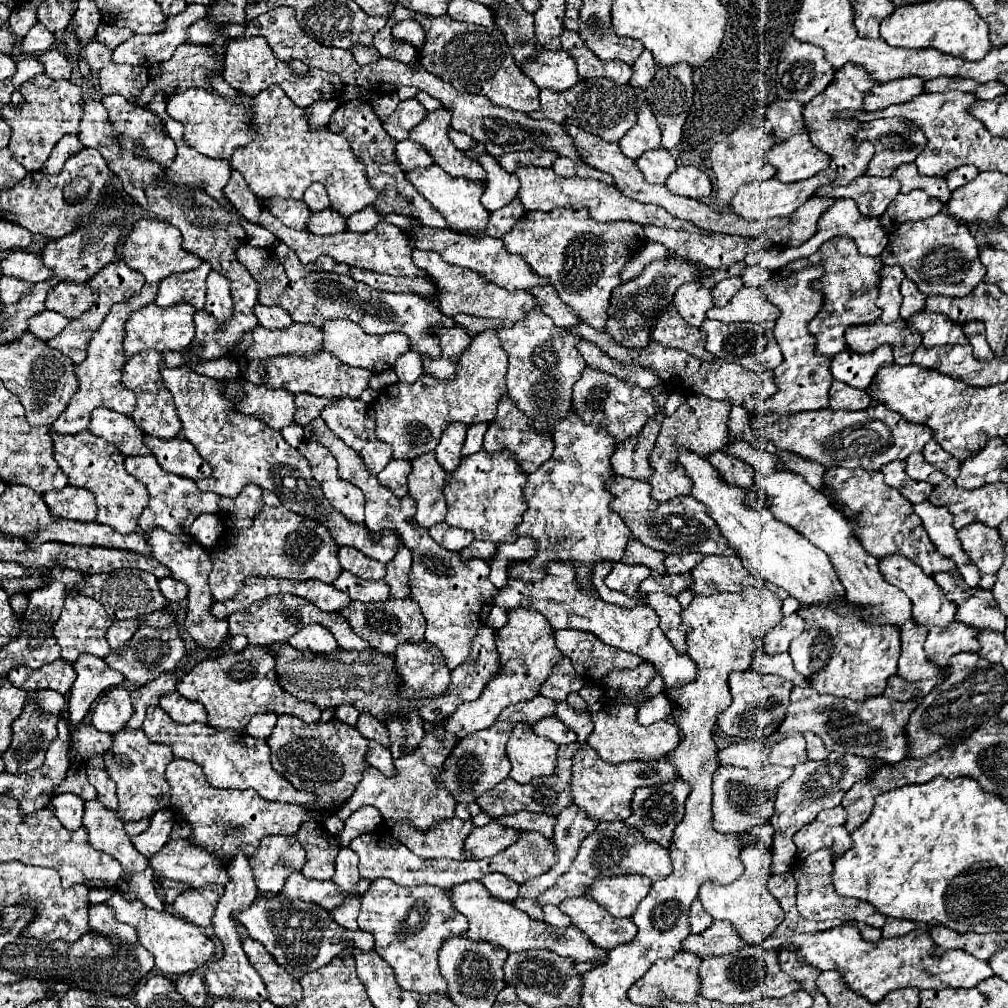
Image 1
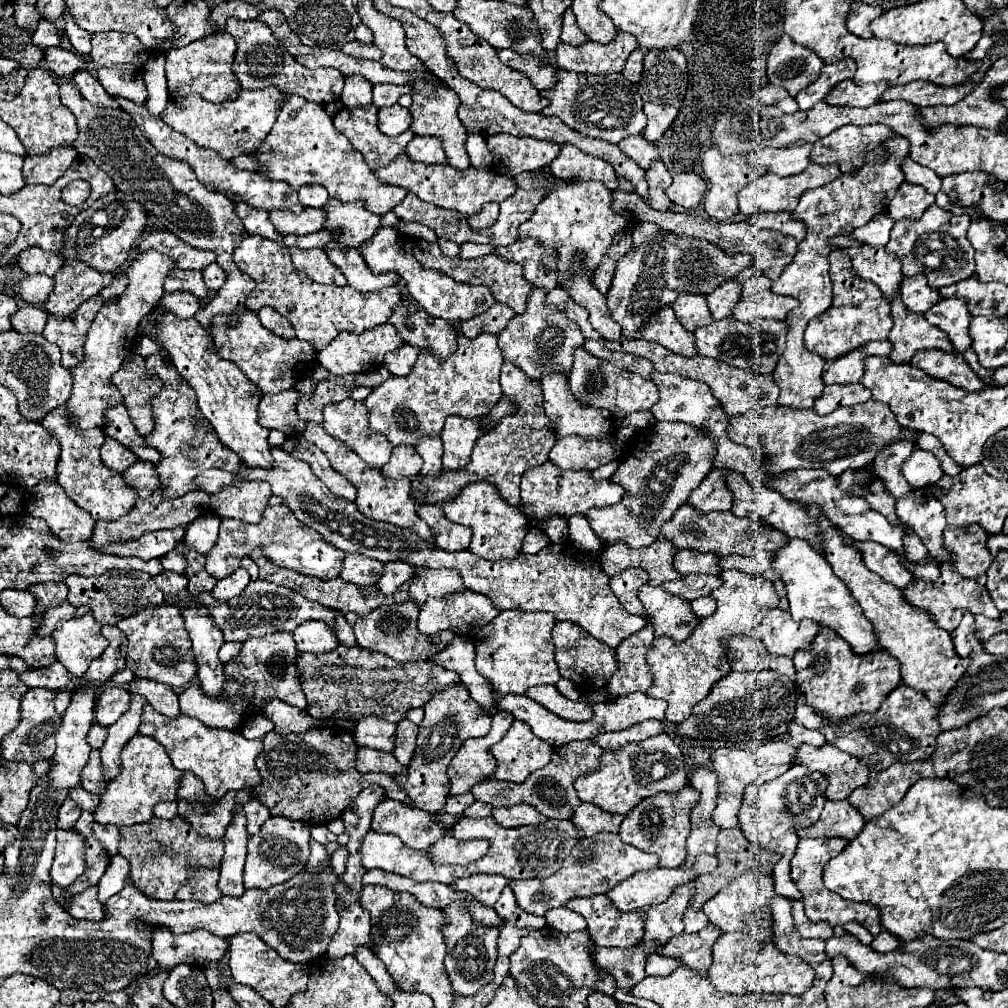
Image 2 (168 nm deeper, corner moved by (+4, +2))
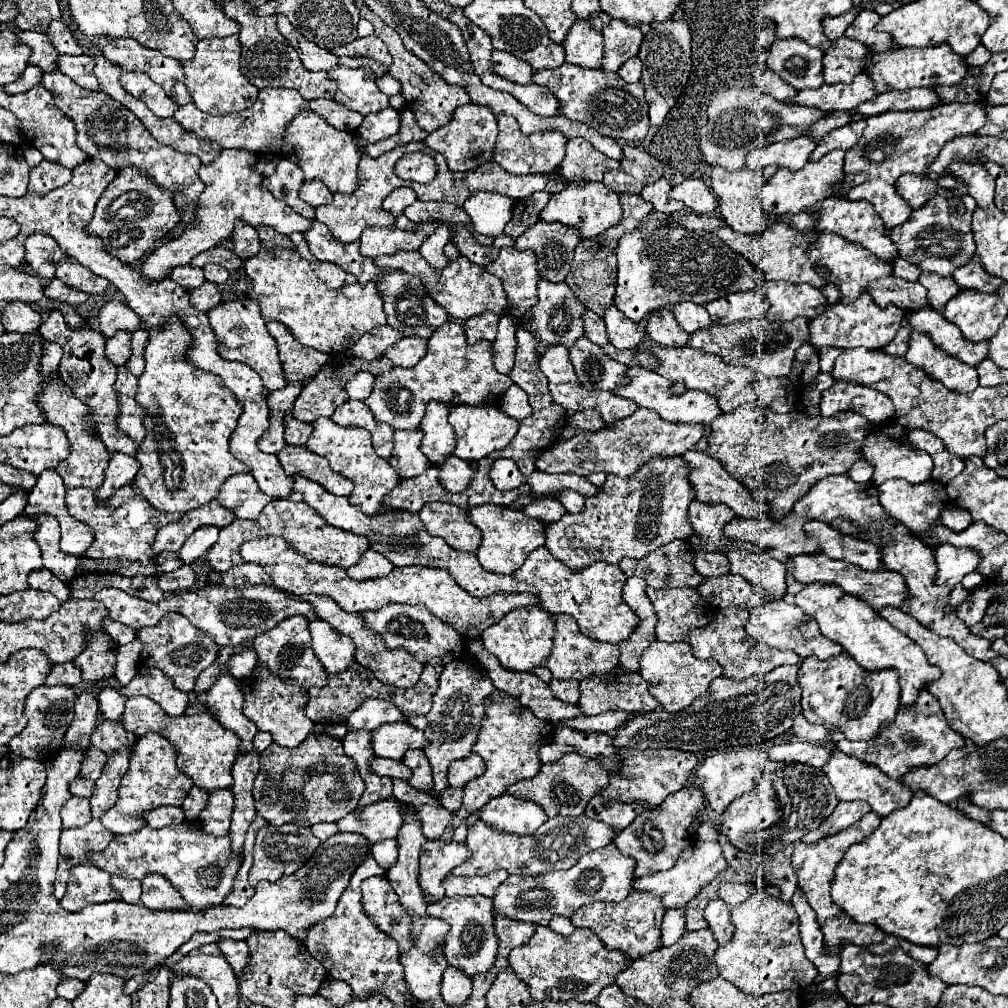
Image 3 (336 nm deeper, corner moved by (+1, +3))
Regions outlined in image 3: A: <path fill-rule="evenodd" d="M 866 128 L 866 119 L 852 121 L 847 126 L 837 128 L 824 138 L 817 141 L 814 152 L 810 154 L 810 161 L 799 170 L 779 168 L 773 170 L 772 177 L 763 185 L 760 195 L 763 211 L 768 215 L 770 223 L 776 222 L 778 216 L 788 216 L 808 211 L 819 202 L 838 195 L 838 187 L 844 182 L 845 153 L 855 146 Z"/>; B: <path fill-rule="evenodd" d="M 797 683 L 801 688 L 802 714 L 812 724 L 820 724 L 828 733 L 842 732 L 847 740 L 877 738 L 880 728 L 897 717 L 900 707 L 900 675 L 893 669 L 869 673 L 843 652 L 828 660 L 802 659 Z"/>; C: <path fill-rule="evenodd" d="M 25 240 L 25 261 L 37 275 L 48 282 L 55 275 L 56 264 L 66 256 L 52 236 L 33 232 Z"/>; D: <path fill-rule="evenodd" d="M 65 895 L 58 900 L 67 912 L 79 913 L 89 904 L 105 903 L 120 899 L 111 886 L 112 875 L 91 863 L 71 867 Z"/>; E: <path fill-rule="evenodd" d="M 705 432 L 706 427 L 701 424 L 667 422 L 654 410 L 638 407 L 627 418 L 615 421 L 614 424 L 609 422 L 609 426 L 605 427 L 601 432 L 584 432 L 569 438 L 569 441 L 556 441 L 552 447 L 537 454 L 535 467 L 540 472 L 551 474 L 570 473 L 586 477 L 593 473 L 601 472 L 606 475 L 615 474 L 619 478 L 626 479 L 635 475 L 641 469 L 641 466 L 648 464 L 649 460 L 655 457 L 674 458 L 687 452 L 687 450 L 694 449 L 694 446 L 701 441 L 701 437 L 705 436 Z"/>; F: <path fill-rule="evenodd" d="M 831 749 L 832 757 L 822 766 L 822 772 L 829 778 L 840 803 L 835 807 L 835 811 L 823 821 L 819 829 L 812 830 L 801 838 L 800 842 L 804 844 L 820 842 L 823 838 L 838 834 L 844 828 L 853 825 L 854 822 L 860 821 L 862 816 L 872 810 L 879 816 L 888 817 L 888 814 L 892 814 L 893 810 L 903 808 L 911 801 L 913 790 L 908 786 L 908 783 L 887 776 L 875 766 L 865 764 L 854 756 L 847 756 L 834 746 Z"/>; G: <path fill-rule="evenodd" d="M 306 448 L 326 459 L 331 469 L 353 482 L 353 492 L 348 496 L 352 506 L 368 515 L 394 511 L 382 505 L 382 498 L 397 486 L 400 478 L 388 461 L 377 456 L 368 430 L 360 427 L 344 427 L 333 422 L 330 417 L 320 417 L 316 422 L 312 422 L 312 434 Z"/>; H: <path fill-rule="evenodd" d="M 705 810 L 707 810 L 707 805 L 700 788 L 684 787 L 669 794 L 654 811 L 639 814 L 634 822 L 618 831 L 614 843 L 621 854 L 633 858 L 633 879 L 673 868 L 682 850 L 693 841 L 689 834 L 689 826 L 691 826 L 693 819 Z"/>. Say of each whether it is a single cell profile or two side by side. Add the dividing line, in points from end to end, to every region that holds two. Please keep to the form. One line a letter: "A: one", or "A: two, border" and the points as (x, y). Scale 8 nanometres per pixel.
A: two, border (845, 151), (835, 148), (820, 158), (810, 161)
B: one
C: one
D: one
E: one
F: two, border (840, 801), (860, 799), (865, 801), (872, 809)
G: one
H: one

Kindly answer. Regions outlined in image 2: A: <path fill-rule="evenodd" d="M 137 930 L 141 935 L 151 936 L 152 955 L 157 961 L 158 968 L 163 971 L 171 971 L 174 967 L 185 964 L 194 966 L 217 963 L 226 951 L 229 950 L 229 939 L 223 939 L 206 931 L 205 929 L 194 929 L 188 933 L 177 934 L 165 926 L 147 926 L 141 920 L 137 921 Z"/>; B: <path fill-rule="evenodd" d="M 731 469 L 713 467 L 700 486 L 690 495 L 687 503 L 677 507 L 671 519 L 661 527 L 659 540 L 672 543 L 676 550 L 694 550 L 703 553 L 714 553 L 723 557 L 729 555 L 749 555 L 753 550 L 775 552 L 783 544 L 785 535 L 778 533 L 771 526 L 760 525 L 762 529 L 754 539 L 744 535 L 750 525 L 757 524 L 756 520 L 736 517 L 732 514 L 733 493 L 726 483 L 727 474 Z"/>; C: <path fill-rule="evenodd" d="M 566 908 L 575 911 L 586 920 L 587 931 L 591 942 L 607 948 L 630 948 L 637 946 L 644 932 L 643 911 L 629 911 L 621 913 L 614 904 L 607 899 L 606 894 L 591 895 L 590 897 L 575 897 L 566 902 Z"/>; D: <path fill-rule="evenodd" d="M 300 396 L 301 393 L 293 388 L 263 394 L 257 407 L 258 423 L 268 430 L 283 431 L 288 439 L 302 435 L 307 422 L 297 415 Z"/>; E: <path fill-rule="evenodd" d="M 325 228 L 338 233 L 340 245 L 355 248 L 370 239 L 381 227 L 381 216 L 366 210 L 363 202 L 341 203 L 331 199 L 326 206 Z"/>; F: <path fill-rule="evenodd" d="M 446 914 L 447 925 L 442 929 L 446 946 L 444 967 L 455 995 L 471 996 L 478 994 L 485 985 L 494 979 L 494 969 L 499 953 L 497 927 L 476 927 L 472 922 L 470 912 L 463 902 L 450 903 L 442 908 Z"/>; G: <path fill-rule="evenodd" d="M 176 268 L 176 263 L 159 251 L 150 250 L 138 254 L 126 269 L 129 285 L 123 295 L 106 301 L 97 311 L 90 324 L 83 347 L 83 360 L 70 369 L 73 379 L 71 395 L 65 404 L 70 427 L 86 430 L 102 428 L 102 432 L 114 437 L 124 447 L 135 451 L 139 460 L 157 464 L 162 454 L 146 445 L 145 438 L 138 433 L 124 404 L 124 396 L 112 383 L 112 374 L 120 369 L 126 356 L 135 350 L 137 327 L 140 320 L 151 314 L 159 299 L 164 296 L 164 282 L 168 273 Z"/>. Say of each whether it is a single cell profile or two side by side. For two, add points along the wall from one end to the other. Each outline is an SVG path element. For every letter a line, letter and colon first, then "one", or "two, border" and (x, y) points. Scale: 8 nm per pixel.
A: one
B: two, border (688, 503), (703, 511), (730, 511)
C: one
D: one
E: one
F: one
G: two, border (123, 404), (111, 408), (104, 415), (105, 422), (102, 427)

